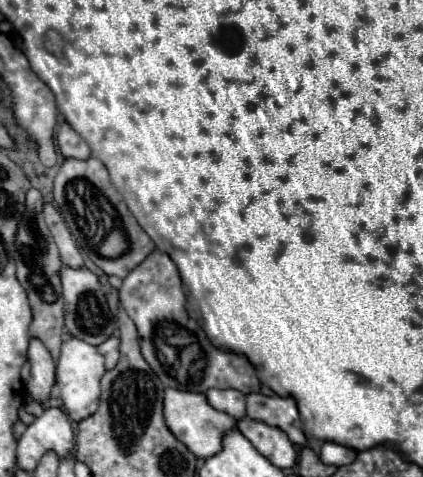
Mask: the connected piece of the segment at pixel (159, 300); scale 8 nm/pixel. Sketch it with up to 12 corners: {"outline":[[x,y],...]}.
{"outline":[[152,251],[120,287],[142,357],[160,369],[156,317],[186,317],[172,259]]}

